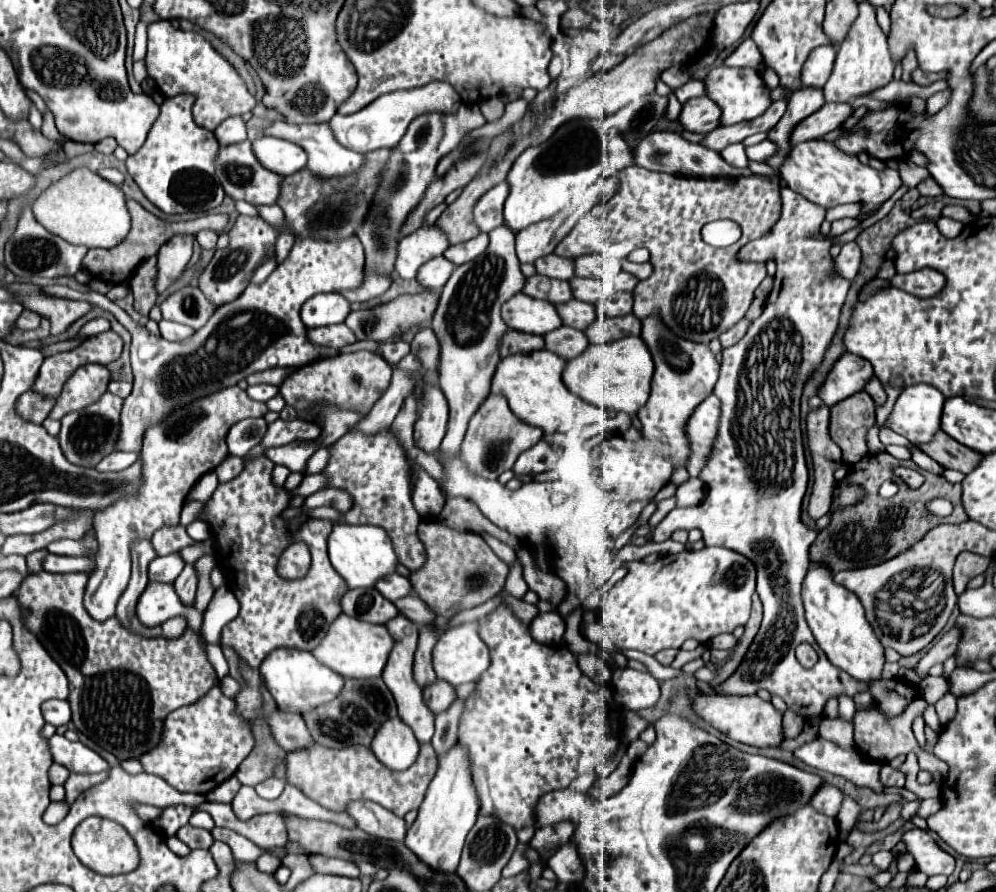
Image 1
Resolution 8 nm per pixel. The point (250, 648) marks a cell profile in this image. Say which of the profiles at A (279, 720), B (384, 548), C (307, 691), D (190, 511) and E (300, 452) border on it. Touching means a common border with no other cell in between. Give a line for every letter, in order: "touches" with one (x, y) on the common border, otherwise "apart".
A: apart
B: touches (330, 560)
C: touches (282, 647)
D: touches (200, 510)
E: touches (270, 459)

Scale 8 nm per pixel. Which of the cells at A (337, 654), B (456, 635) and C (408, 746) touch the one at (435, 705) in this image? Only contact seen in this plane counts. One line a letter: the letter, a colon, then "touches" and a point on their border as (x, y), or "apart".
A: apart
B: touches (446, 681)
C: apart

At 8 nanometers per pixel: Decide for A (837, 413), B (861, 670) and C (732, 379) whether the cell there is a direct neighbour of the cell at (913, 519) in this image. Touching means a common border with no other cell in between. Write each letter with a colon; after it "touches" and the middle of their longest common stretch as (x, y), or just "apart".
A: touches (859, 459)
B: touches (825, 568)
C: touches (808, 549)

